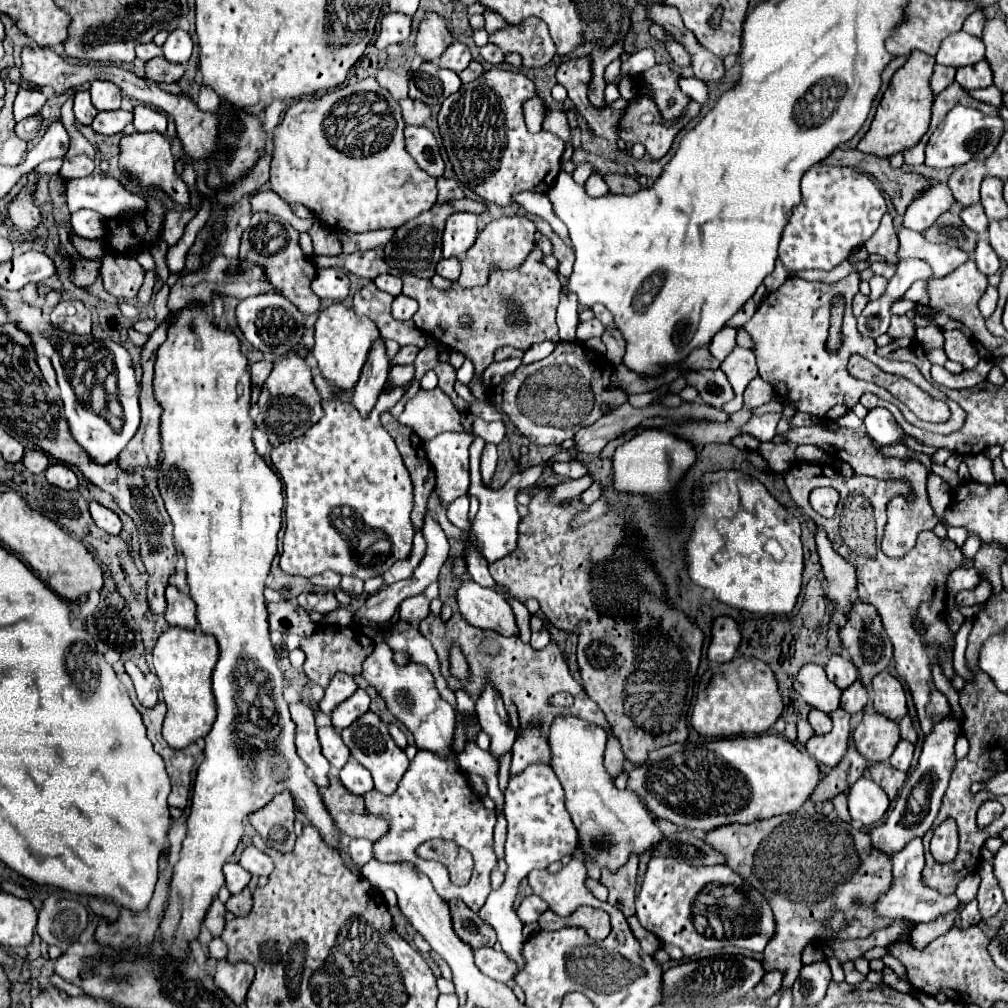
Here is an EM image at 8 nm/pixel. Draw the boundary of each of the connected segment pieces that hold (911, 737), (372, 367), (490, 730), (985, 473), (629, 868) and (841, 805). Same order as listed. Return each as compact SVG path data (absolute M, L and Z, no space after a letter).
M910 715L902 717L902 719L898 721L898 727L900 727L900 735L902 735L902 739L908 739L910 743L916 743L918 735L916 735L916 729L914 729L914 725L912 725Z
M378 337L372 347L370 347L370 353L368 353L368 359L364 363L364 369L362 369L362 375L354 387L354 395L352 395L352 405L360 411L360 413L368 413L384 383L386 383L386 377L388 377L388 369L390 369L390 361L386 357L386 347L384 347L384 339Z
M490 685L484 689L486 691L480 695L480 701L476 701L476 715L482 731L490 737L490 753L498 761L502 755L512 751L516 733L508 721L500 695Z
M978 453L978 455L966 455L966 457L964 457L964 463L968 465L970 475L972 475L974 481L984 483L984 485L992 485L992 483L994 483L992 461L990 461L984 453Z
M632 853L628 861L618 869L610 871L608 867L602 869L602 885L608 887L608 903L616 905L626 917L634 915L634 887L636 887L636 871L638 871L638 859Z
M846 793L836 795L836 797L832 799L832 805L834 805L834 809L838 811L838 817L840 817L842 821L846 821L846 823L852 821L852 817L850 817L850 813L848 813L848 799L846 799Z

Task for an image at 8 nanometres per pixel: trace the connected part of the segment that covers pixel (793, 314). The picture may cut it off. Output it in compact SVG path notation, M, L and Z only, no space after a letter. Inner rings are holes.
M852 271L848 277L840 279L838 283L820 283L820 281L804 281L800 277L790 277L790 279L786 279L786 283L778 291L768 293L764 303L754 313L754 317L744 325L744 329L756 341L754 353L758 359L760 377L768 383L784 381L790 389L790 399L796 401L796 405L798 405L798 411L812 413L814 417L820 417L820 419L834 421L838 417L844 417L846 413L852 411L852 407L858 403L858 399L864 393L874 393L880 399L894 403L909 423L926 429L926 423L922 423L908 407L901 406L901 402L894 395L890 395L886 389L882 389L874 383L858 381L858 379L848 375L848 371L846 371L848 357L854 353L860 353L866 359L874 359L874 363L878 367L884 367L886 373L894 373L894 375L900 375L904 379L910 379L914 385L918 385L920 389L930 393L934 399L940 399L950 407L952 417L946 423L940 423L928 431L940 433L940 435L950 435L950 433L958 431L966 421L966 413L956 401L948 399L938 387L928 383L916 365L898 363L898 361L890 361L890 359L876 355L874 339L858 333L856 317L852 313L852 299L858 293L858 285L860 285L860 271ZM834 293L844 293L846 313L844 313L844 325L842 325L842 349L838 349L838 353L828 353L826 340L829 330L829 309Z

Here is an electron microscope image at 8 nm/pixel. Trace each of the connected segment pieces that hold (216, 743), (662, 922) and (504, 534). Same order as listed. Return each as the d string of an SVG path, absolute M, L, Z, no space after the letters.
M198 303L180 309L168 327L168 339L156 351L154 397L162 407L160 441L164 457L158 467L158 489L174 525L174 539L180 545L188 567L188 589L196 603L196 617L206 635L216 637L220 655L212 673L212 693L216 699L216 721L206 735L204 761L198 767L192 805L188 815L188 835L182 841L180 859L174 865L168 905L158 927L162 945L174 961L188 959L192 941L198 939L202 921L224 887L222 865L236 851L242 837L242 819L262 809L274 795L288 789L294 805L320 831L324 841L338 845L340 833L328 815L316 783L306 775L304 761L296 755L294 721L282 695L284 675L276 667L276 651L268 635L268 615L264 603L264 581L276 557L276 535L282 525L282 481L276 471L256 453L252 443L254 419L250 417L250 365L240 349L238 337L230 329L214 325L210 313Z
M652 857L648 861L648 867L646 867L646 873L642 879L640 901L636 897L636 917L640 919L644 929L648 929L650 933L656 933L656 937L660 937L666 943L680 947L686 957L692 957L702 951L709 951L711 956L715 956L720 953L718 951L721 951L722 948L715 946L717 939L706 937L694 929L692 903L696 899L696 893L700 893L700 889L704 889L708 883L716 883L716 885L730 883L736 889L742 889L744 881L740 877L738 879L734 879L734 877L738 877L738 875L732 873L726 865L692 867L692 865L680 863L672 857Z
M460 411L460 421L462 421L462 427L468 435L472 435L472 444L470 446L470 489L468 489L468 497L476 497L480 501L480 509L478 509L478 515L476 515L476 521L472 523L472 529L474 529L474 539L476 539L476 549L488 559L488 563L494 563L502 557L506 557L508 553L512 553L512 549L516 549L516 539L518 539L518 523L520 523L520 515L516 511L516 493L520 491L520 487L532 487L544 465L536 465L536 467L530 467L522 473L516 473L514 479L510 479L502 489L488 489L484 487L482 483L482 477L480 477L480 457L482 455L482 449L484 449L484 441L472 431L472 419L474 415L470 411Z

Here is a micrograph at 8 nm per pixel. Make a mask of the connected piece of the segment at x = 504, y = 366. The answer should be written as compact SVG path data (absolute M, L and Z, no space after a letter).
M506 359L500 363L492 363L486 371L484 371L484 385L498 385L500 379L512 371L516 371L522 365L522 359Z

